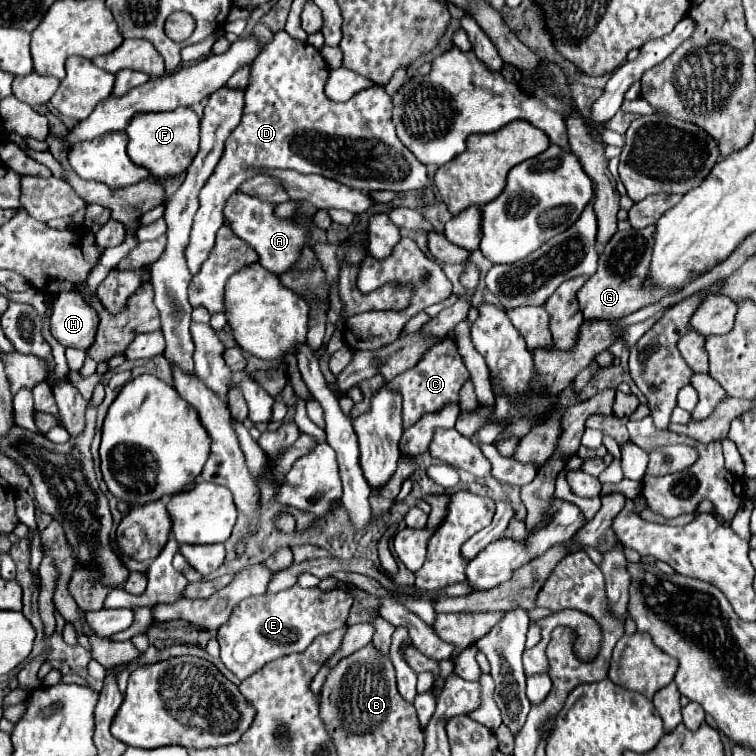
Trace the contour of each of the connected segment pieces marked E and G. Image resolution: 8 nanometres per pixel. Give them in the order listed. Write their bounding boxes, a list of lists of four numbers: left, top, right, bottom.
[[216,584,352,680],[576,226,668,322]]

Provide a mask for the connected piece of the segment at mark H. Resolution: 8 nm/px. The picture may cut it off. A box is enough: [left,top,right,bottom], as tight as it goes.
[50,292,98,350]

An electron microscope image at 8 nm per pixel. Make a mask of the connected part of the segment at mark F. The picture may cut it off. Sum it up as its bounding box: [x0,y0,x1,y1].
[126,108,200,176]

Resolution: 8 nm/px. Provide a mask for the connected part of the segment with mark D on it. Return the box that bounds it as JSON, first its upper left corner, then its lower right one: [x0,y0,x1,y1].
[186,32,428,274]

